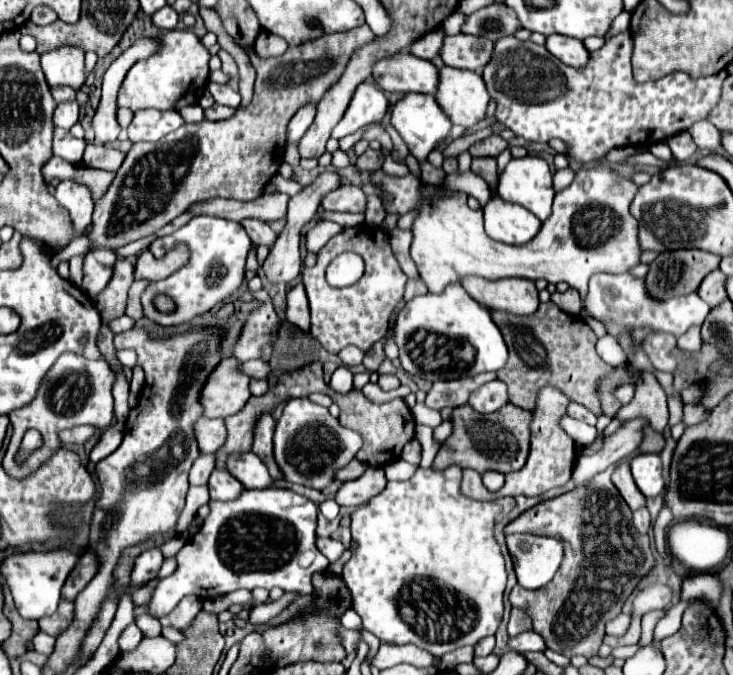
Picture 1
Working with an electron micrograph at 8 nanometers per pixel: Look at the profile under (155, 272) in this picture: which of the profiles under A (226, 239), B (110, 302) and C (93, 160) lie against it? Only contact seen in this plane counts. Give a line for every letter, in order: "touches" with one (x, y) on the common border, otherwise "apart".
A: touches (180, 267)
B: touches (133, 273)
C: apart

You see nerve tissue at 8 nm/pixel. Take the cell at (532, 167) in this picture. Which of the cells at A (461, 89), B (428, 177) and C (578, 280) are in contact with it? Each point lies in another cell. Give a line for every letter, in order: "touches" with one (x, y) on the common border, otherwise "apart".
A: apart
B: apart
C: touches (551, 208)

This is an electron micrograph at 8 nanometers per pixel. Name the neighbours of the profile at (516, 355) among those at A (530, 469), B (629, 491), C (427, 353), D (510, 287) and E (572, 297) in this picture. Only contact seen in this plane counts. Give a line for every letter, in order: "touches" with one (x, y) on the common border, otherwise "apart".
A: touches (553, 387)
B: apart
C: touches (502, 336)
D: touches (515, 313)
E: touches (564, 310)

